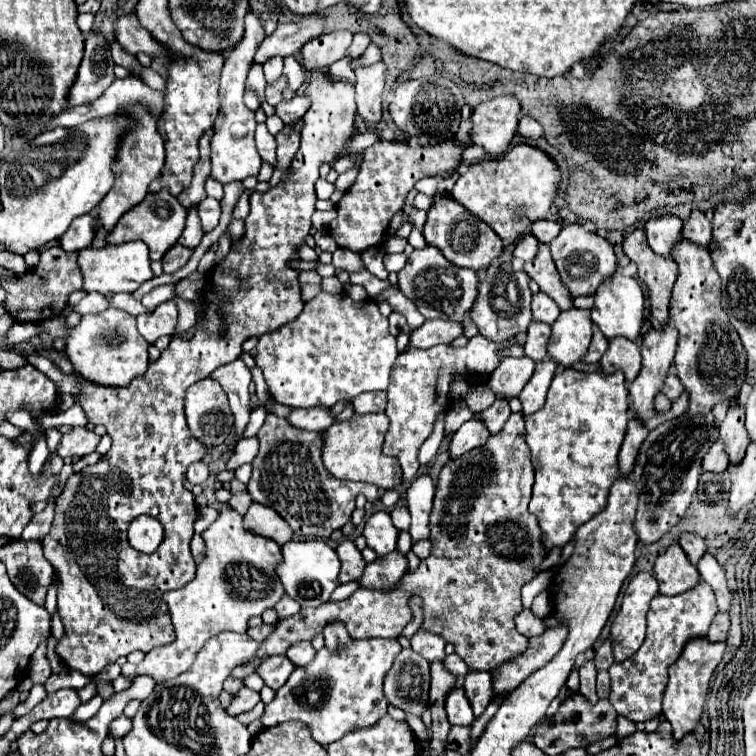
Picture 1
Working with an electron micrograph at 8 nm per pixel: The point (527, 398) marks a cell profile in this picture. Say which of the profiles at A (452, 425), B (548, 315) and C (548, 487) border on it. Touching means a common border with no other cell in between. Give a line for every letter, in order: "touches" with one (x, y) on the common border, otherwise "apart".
A: apart
B: apart
C: touches (546, 395)

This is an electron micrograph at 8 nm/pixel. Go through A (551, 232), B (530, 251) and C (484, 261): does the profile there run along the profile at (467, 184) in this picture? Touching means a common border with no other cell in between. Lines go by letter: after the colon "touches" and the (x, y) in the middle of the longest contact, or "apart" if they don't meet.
A: touches (536, 220)
B: touches (520, 237)
C: touches (478, 218)

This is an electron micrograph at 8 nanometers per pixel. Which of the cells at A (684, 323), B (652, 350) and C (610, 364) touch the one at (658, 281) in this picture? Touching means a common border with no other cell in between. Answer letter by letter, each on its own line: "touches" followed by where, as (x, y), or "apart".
A: touches (672, 287)
B: touches (660, 327)
C: apart

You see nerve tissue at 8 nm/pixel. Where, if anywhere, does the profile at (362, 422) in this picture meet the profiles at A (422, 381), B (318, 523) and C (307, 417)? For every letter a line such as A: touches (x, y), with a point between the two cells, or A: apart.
A: touches (387, 454)
B: touches (339, 478)
C: touches (327, 428)

